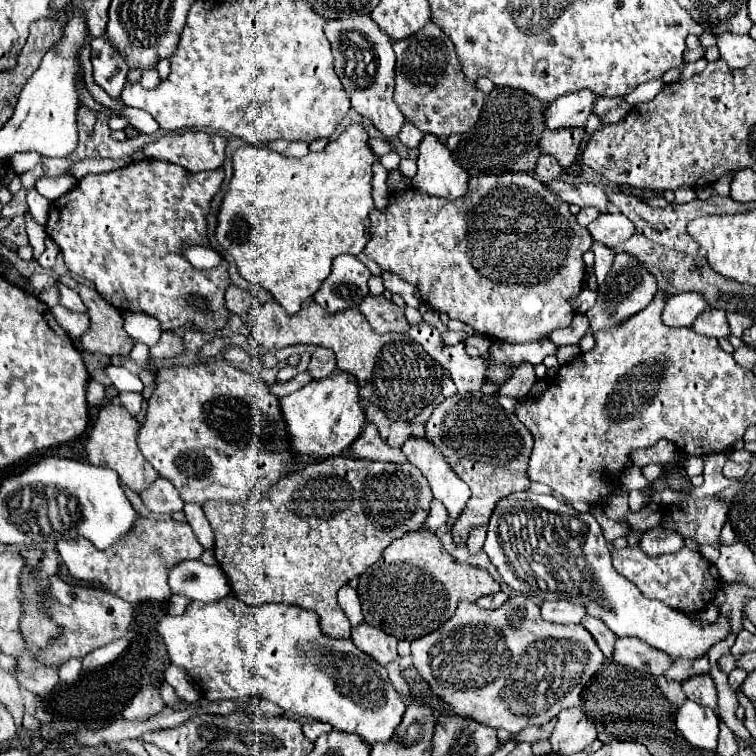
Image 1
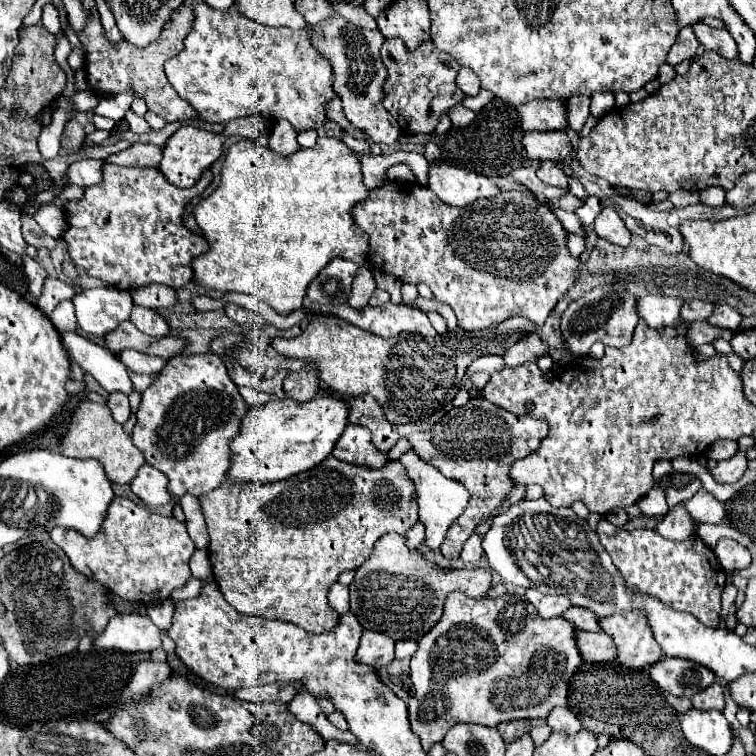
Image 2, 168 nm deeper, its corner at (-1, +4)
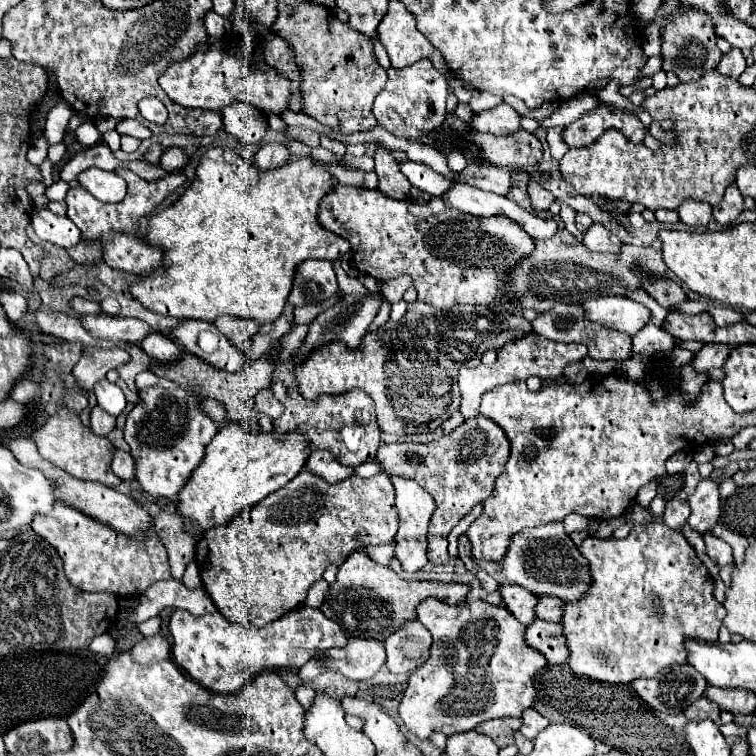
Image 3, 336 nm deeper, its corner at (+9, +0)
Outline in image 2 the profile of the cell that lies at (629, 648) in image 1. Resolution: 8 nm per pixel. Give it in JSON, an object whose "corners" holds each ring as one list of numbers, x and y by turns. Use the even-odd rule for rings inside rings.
{"corners":[[579,631,579,649,583,651,585,661,615,661,617,659,615,643,603,631,599,633]]}

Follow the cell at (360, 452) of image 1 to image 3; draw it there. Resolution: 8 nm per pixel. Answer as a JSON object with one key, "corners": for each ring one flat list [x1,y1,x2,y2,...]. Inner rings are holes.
{"corners":[[313,451,307,457,305,467,311,473,319,475,327,483,339,483,339,481,349,479,353,475,353,469,341,467,341,463,337,463,337,459,333,459,333,455,329,455,329,451]]}

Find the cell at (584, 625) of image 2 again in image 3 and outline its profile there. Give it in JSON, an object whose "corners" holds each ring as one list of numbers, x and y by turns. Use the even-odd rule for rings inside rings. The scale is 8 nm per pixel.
{"corners":[[541,595,539,601,535,603,535,617,539,619,549,619,549,621,561,621,561,603,555,603,555,597,551,595]]}

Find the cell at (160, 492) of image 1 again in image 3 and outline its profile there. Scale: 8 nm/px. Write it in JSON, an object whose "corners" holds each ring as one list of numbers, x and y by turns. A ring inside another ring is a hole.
{"corners":[[115,449,115,451,113,451,111,469,113,469,123,481,133,481,133,479,135,479,133,467,135,467,135,463,133,463,133,457,131,457,129,453,125,453,123,449]]}

